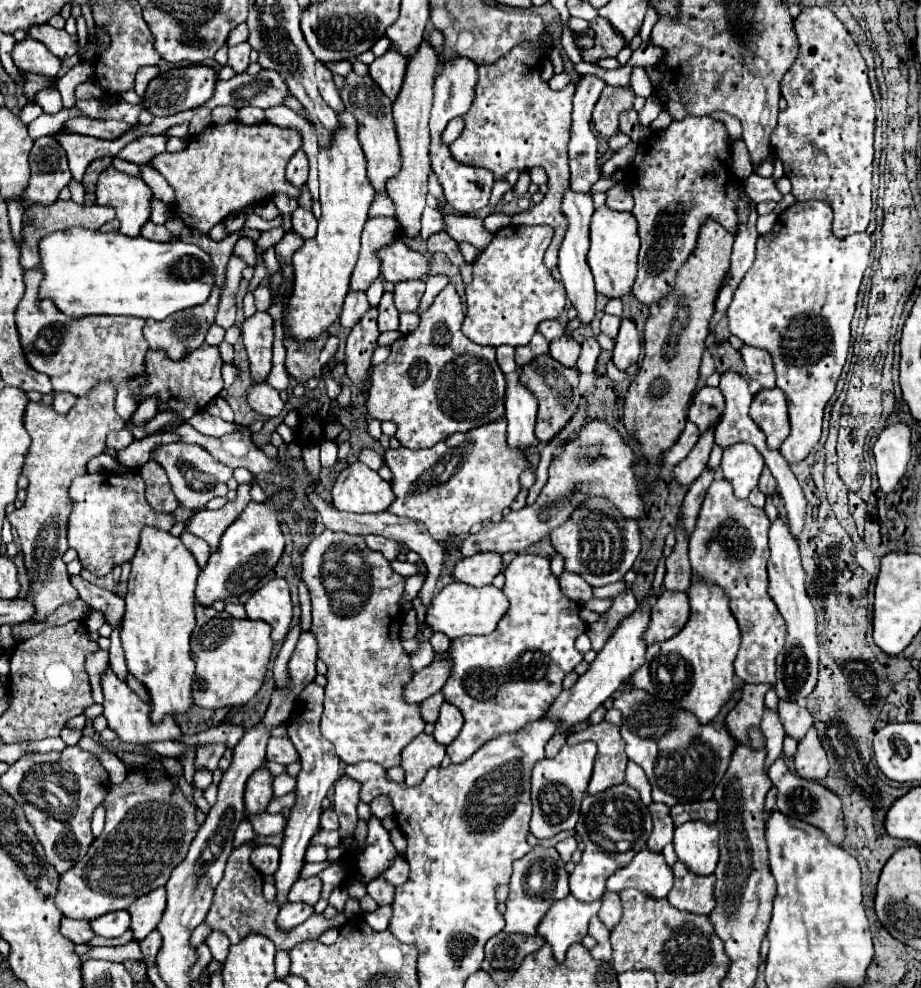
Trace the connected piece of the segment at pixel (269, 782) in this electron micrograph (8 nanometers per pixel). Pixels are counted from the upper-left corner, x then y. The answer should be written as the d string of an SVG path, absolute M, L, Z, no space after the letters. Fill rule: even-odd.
M259 767L247 781L245 809L249 813L265 811L271 799L273 799L273 775L269 773L269 769Z

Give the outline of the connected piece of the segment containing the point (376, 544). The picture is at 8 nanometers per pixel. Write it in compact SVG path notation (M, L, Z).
M367 535L367 537L365 537L365 543L367 543L373 551L383 553L385 559L389 559L389 561L395 561L395 559L397 559L397 553L399 553L399 543L397 543L397 541L385 539L385 537L379 537L379 535Z

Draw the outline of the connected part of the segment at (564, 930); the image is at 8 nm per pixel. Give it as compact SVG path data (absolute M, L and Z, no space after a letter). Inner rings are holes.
M567 895L565 899L551 903L545 919L541 919L537 927L537 935L551 945L557 963L565 959L565 953L573 943L581 943L587 935L589 919L597 915L601 902L600 898L593 903L581 903L573 895Z

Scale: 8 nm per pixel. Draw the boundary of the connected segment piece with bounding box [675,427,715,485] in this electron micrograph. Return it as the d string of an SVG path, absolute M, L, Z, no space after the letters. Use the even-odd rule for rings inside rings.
M715 427L703 431L697 445L691 449L691 453L679 465L675 465L675 481L677 483L691 485L701 475L701 471L707 467L711 447L715 445L713 431L715 431Z

